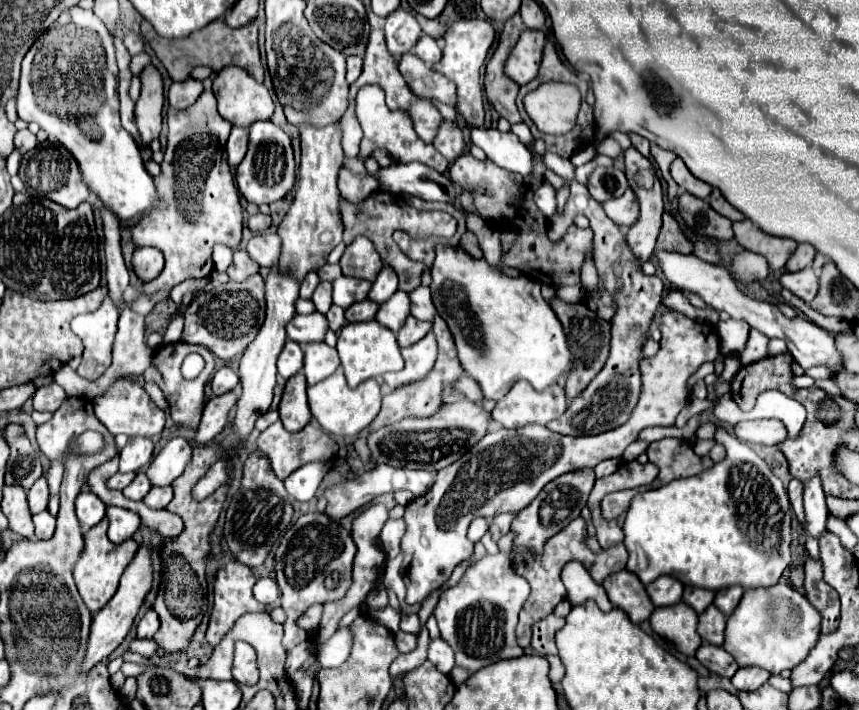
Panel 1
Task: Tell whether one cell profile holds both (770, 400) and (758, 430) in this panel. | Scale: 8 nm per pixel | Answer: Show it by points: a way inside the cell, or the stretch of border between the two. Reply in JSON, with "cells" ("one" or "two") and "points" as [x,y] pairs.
{"cells":"two","points":[[743,419],[763,420],[766,418],[777,418],[778,420],[782,421],[782,424],[785,424],[785,427],[788,431],[788,436]]}

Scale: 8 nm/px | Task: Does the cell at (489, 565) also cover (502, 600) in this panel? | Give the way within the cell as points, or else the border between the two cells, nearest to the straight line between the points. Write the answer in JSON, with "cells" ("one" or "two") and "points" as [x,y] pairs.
{"cells":"one","points":[[488,584]]}

